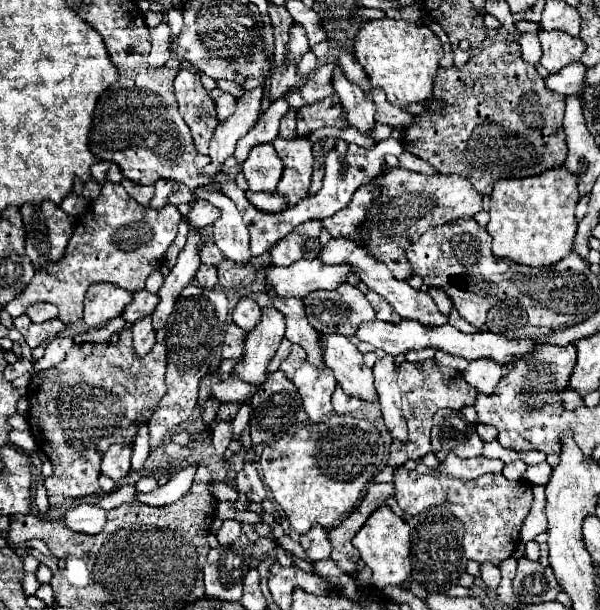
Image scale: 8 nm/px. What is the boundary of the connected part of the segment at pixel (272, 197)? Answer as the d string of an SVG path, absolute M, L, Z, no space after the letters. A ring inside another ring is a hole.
M247 190L247 200L265 214L277 214L289 208L289 200L277 192L251 192Z

